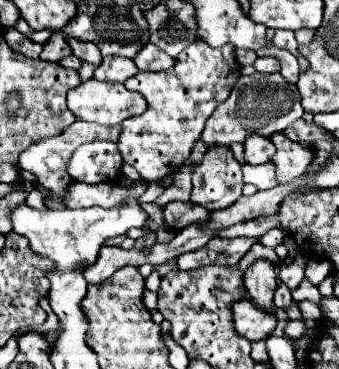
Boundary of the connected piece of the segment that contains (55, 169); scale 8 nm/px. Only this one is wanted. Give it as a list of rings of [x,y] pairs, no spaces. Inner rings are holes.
[[[76,120],[66,132],[62,132],[62,134],[58,134],[58,136],[54,136],[54,138],[40,140],[40,142],[32,144],[30,148],[26,148],[26,152],[22,152],[22,156],[20,156],[20,160],[18,160],[18,166],[20,166],[22,170],[28,170],[30,174],[34,174],[36,180],[38,180],[38,184],[44,186],[44,188],[50,192],[50,198],[48,198],[48,202],[46,202],[48,208],[64,208],[62,196],[64,196],[64,192],[66,192],[66,186],[72,182],[70,176],[68,176],[68,172],[66,172],[66,164],[68,164],[72,152],[74,152],[78,146],[82,146],[82,144],[86,144],[86,142],[92,142],[92,140],[98,140],[98,138],[116,142],[118,136],[120,136],[120,124],[114,126],[114,128],[108,128],[108,126],[86,124],[86,122],[82,122],[82,120]]]

